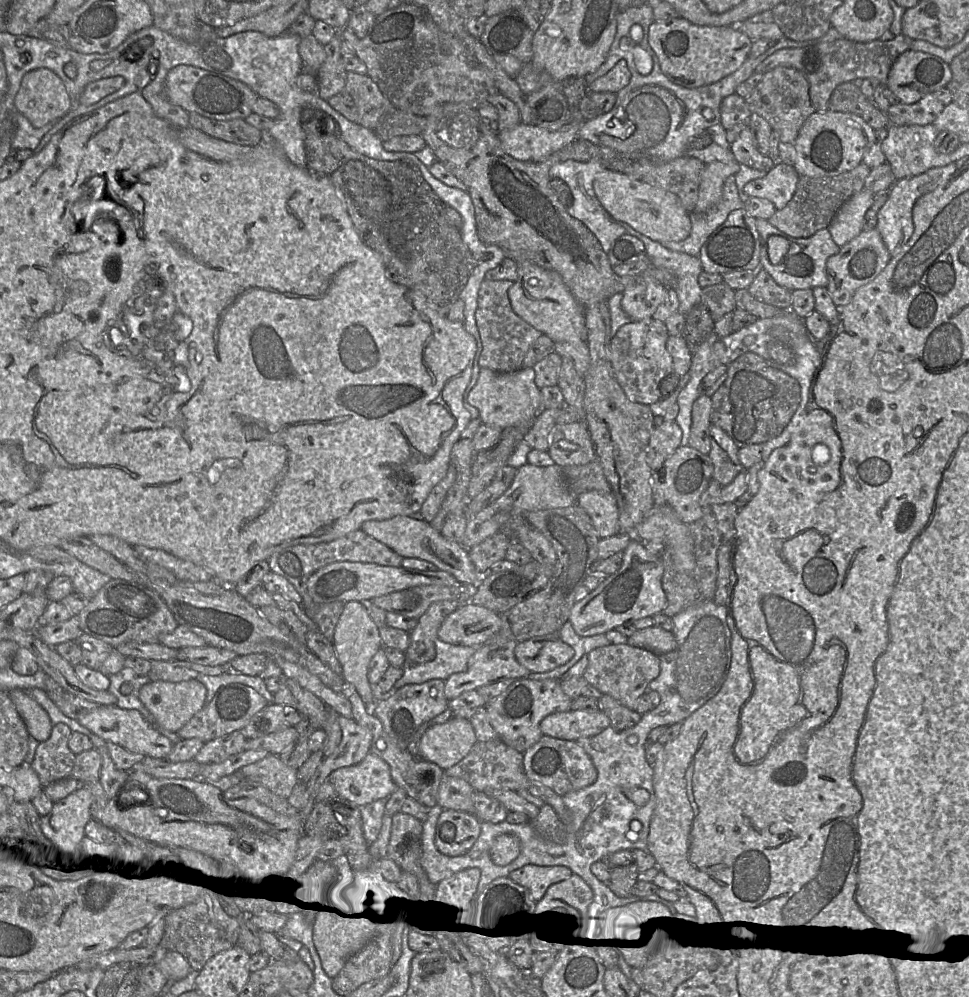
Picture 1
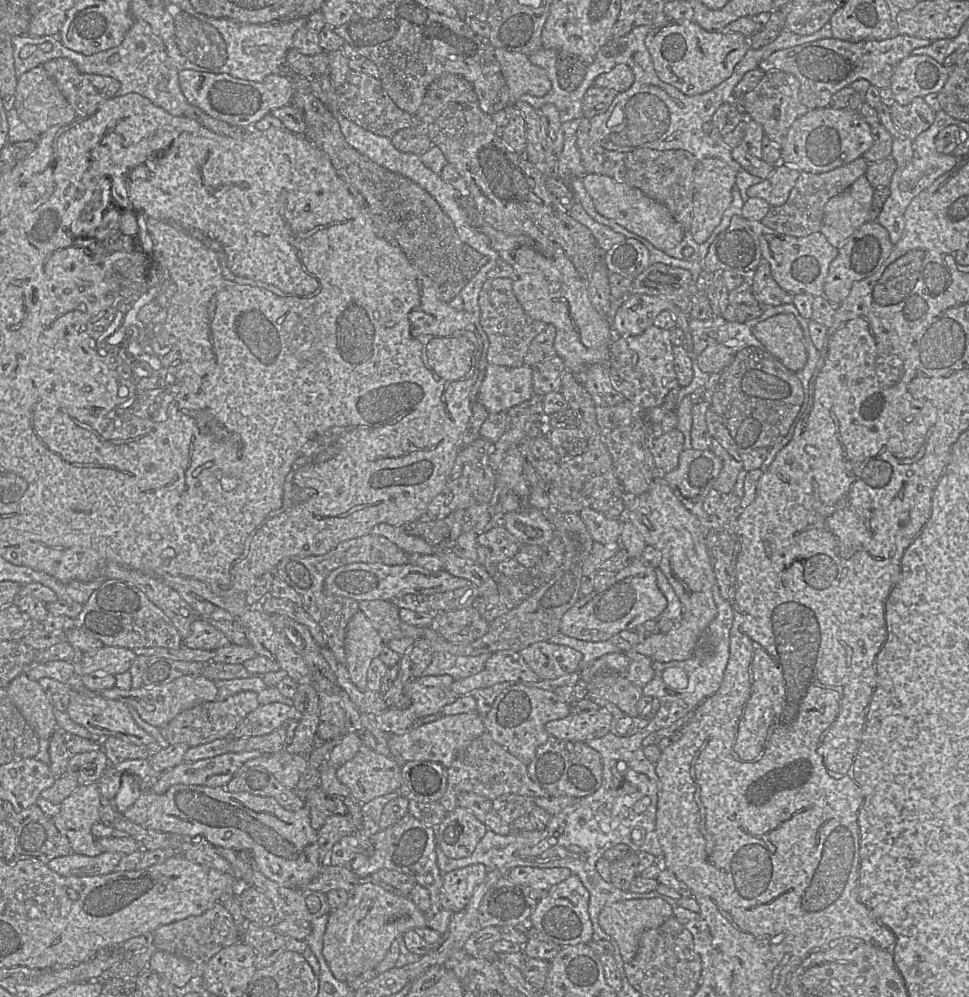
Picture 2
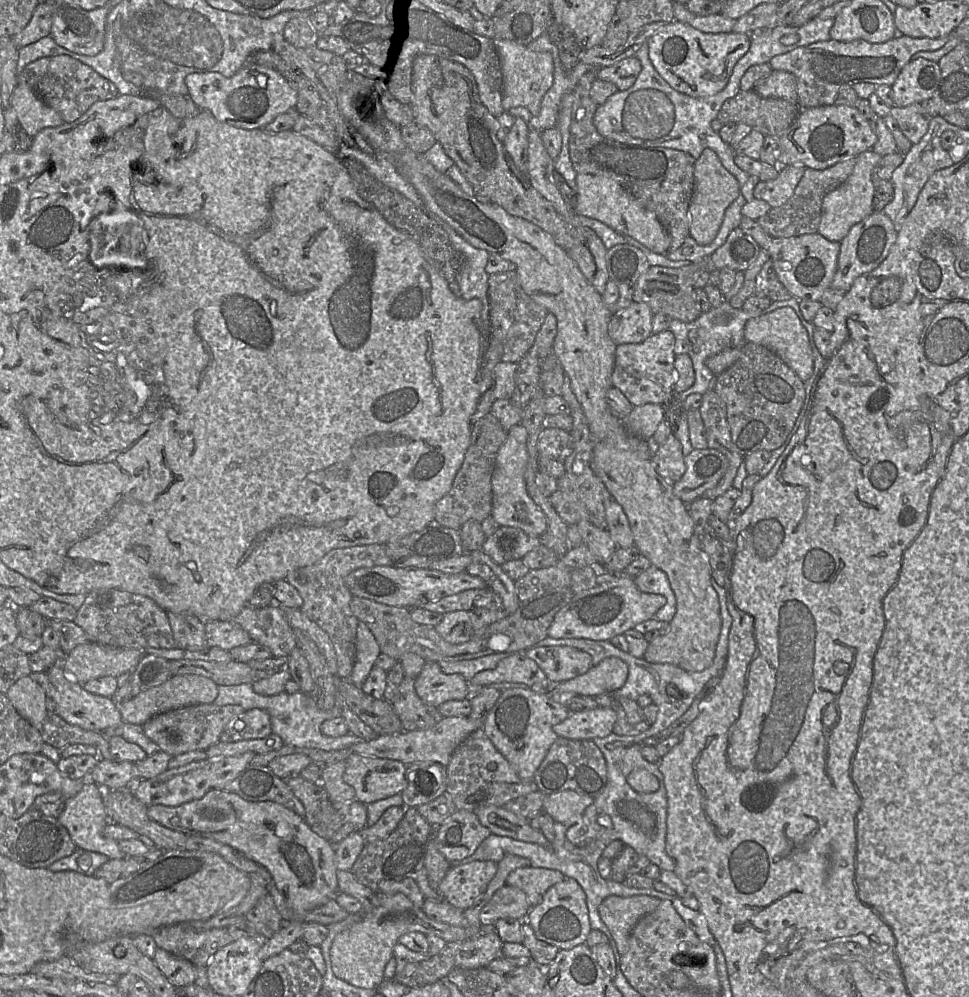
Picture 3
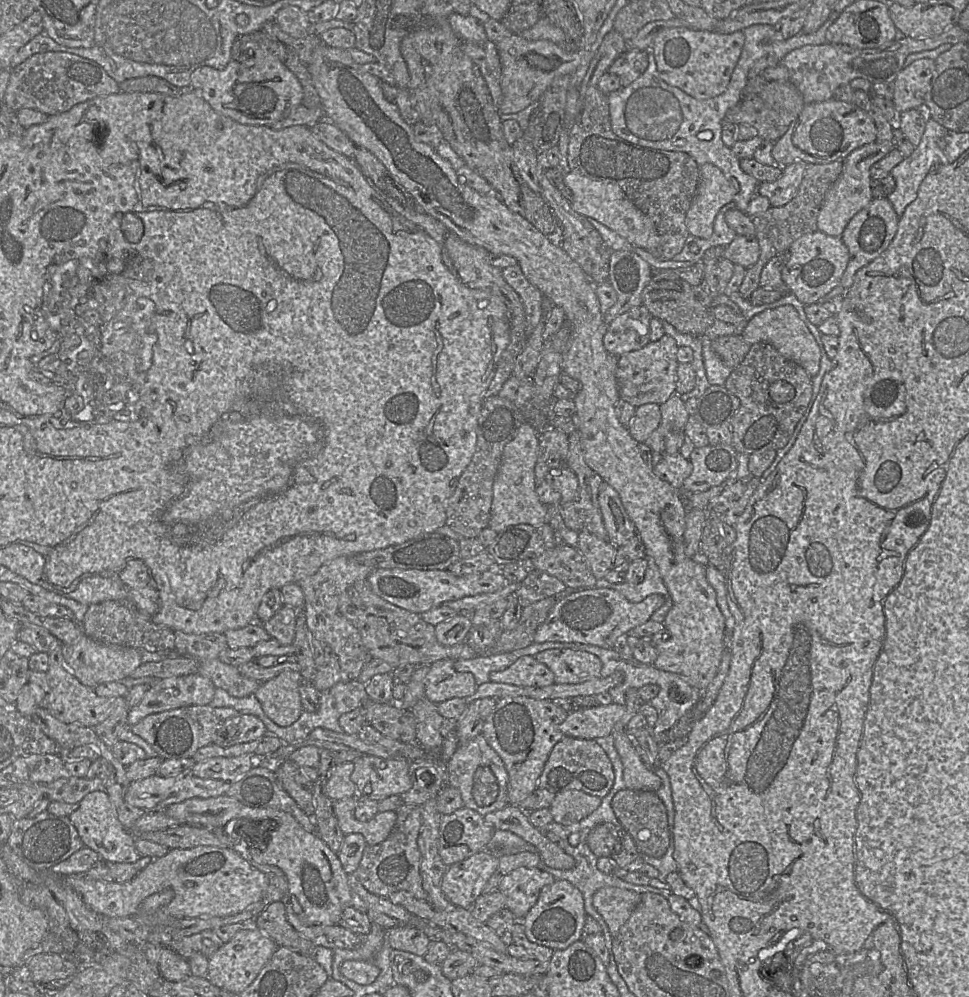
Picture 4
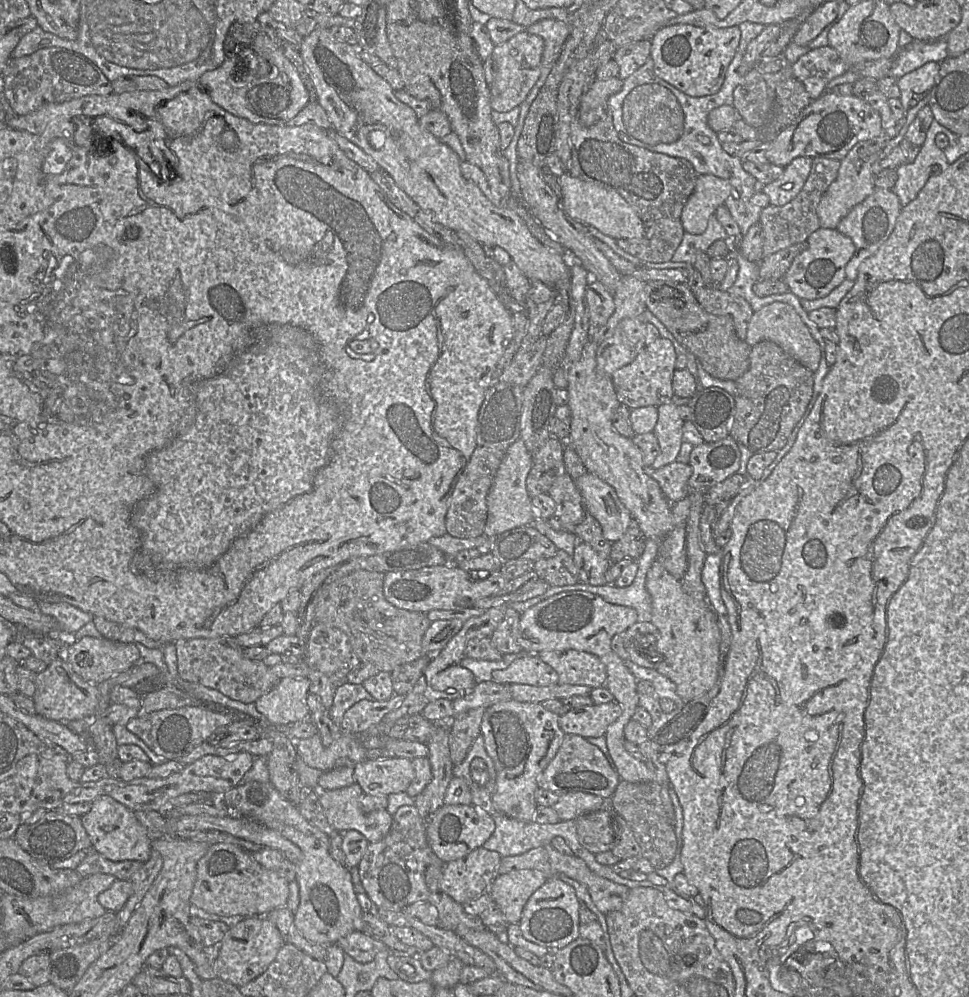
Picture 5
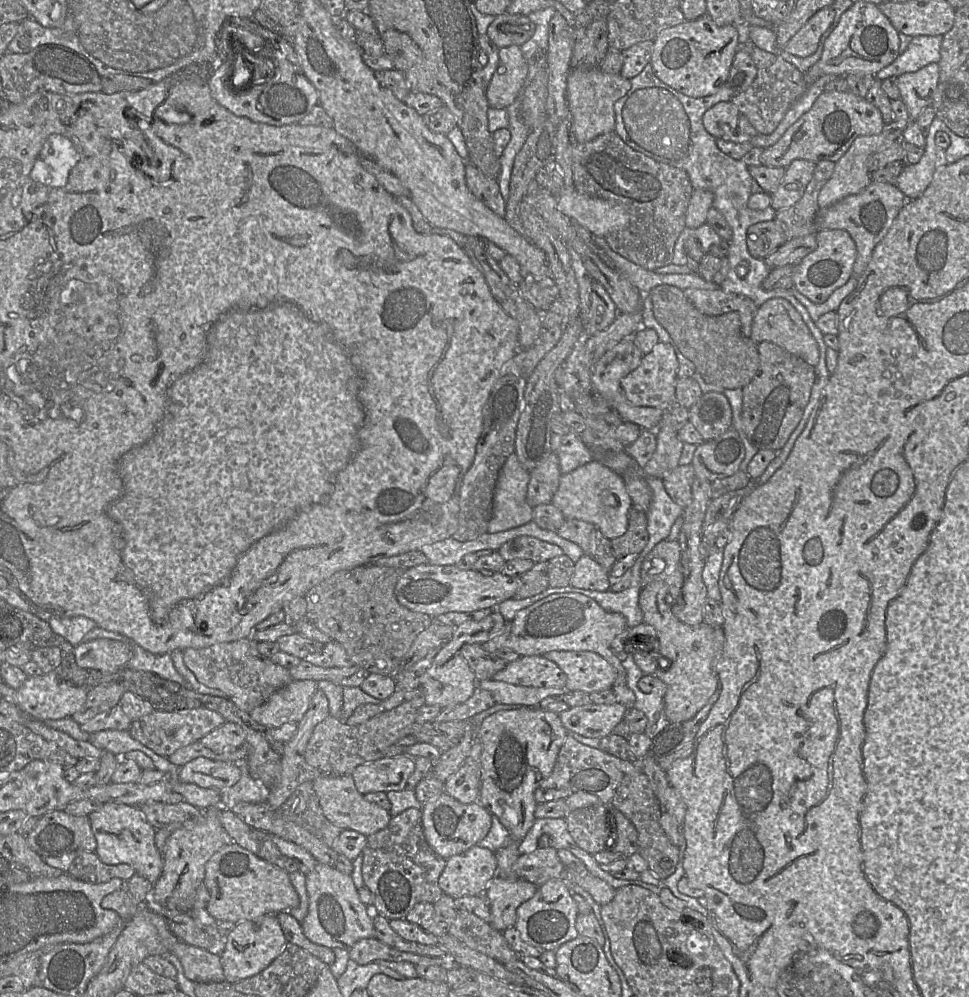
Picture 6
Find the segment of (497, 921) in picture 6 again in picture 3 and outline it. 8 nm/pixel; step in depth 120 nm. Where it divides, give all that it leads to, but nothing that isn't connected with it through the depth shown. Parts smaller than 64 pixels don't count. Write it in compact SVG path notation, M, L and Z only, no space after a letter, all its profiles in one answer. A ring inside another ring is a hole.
M526 866L512 871L506 879L506 884L521 889L526 894L530 906L534 907L541 902L550 887L564 878L558 870Z

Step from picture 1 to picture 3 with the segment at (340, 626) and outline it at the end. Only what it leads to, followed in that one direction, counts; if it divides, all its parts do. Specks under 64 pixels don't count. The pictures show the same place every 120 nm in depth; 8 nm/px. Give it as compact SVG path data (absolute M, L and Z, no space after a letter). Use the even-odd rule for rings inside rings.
M359 621L356 634L355 660L349 680L357 687L362 687L375 661L381 653L380 647L364 622Z

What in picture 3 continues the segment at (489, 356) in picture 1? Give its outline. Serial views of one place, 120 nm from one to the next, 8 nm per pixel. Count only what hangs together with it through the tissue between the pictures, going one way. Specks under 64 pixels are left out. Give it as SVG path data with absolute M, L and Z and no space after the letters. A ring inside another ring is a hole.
M516 271L489 275L488 300L491 334L503 348L499 362L518 364L533 346L548 311L524 292L518 281Z

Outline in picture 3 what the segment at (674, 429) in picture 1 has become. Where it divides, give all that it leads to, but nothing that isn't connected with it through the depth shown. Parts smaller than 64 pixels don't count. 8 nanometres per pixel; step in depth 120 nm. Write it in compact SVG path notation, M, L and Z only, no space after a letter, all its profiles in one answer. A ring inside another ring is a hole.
M674 433L659 444L653 455L653 463L657 472L668 482L677 482L684 475L686 464L683 449Z

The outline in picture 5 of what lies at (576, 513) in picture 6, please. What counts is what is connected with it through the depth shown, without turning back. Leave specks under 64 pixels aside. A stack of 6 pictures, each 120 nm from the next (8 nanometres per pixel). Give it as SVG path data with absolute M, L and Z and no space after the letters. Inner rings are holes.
M589 472L574 482L582 496L585 513L599 522L604 538L611 543L621 539L632 517L614 488Z

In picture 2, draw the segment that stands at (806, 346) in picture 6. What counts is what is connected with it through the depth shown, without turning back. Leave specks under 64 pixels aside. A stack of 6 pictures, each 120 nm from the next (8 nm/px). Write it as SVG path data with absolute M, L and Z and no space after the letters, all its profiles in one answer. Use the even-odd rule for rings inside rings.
M781 313L758 323L753 333L765 349L793 372L800 371L807 362L803 330L789 313Z

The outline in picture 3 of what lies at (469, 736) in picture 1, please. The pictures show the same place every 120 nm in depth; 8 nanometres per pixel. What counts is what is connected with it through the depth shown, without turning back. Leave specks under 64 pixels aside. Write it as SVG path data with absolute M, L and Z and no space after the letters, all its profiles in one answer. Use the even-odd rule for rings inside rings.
M466 716L443 717L436 725L422 730L404 731L395 734L377 735L373 739L356 743L349 749L352 753L398 760L405 765L415 763L436 763L447 767L458 745L471 733L482 730Z

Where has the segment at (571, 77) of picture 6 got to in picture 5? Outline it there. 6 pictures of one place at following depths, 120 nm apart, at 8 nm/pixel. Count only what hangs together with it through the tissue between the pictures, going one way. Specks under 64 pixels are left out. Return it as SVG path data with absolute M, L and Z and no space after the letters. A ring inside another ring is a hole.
M619 77L594 80L580 99L579 120L585 127L595 125L608 112L608 99L623 87Z

